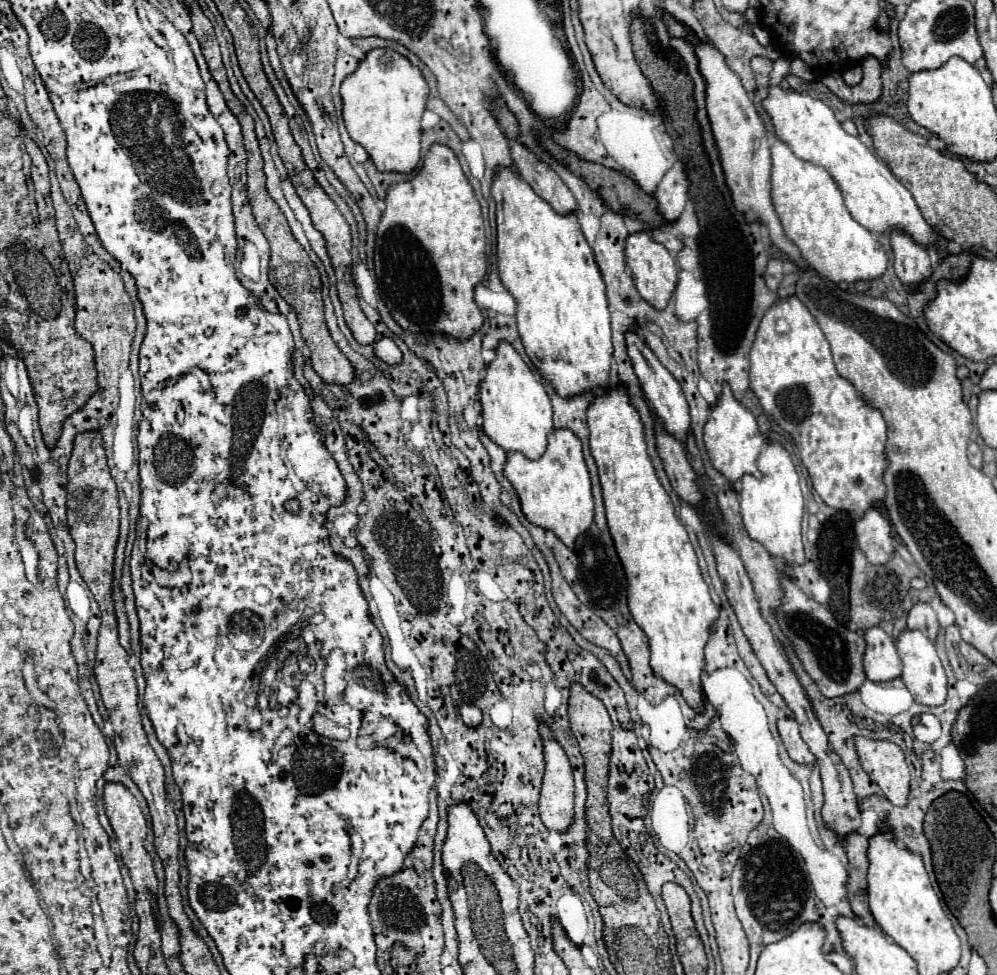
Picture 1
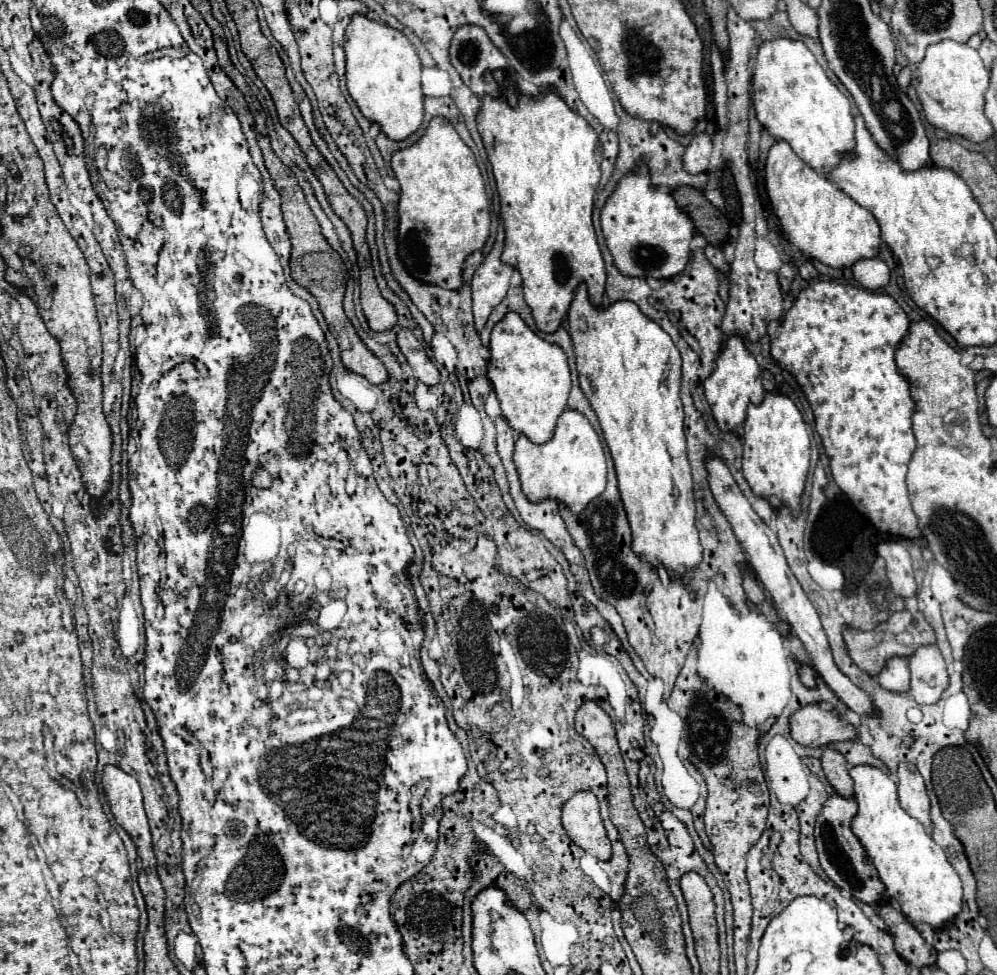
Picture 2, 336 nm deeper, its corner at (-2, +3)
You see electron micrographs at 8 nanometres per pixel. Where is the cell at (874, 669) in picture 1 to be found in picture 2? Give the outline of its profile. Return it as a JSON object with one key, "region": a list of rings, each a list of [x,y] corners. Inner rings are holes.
{"region":[[[892,657],[886,661],[884,669],[878,673],[878,683],[886,691],[906,693],[910,689],[910,671],[908,661],[902,657]]]}

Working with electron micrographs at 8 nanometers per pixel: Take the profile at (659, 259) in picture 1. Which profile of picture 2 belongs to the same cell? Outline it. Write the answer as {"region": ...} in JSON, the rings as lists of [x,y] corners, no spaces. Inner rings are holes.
{"region":[[[638,161],[636,169],[618,181],[614,193],[608,197],[602,209],[600,225],[614,263],[626,277],[670,279],[688,263],[694,223],[676,205],[672,193],[660,191],[656,185],[652,185],[644,161]]]}

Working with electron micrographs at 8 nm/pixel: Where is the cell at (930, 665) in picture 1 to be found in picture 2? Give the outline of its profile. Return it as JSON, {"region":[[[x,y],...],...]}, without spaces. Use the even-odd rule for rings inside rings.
{"region":[[[924,645],[908,659],[912,685],[910,693],[916,703],[936,703],[948,687],[946,663],[936,645]]]}

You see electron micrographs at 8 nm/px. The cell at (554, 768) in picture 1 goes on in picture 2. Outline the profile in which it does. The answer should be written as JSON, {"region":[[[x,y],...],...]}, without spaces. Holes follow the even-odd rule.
{"region":[[[578,791],[564,805],[562,823],[568,831],[568,837],[586,853],[600,861],[608,861],[612,857],[612,843],[602,825],[600,805],[594,793]]]}

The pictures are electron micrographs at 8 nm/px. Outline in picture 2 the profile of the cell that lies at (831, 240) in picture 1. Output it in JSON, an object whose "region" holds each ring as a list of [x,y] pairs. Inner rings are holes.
{"region":[[[776,141],[770,147],[764,165],[764,183],[782,231],[802,253],[836,269],[852,267],[858,259],[878,255],[880,225],[876,217],[852,201],[828,177],[806,165],[786,141]]]}

